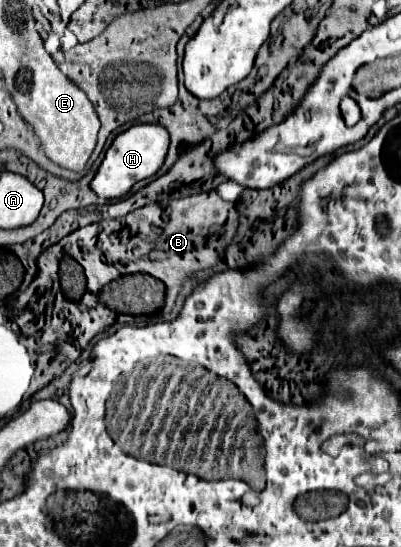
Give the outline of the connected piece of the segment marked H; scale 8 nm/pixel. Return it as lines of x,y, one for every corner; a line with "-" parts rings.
155,124
131,126
129,130
121,132
109,146
95,178
91,180
91,190
105,200
113,200
127,194
135,182
153,176
161,168
167,148
169,148
169,134
163,126
155,126

